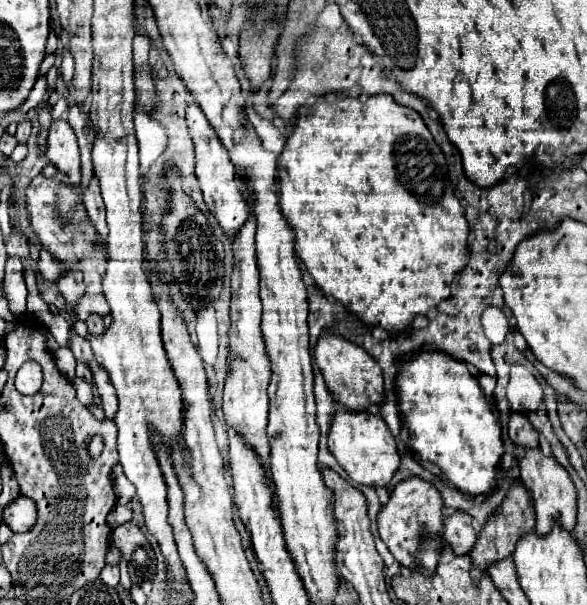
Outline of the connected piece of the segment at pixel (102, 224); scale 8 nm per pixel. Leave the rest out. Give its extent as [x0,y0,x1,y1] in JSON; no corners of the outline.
[82,177,106,237]

